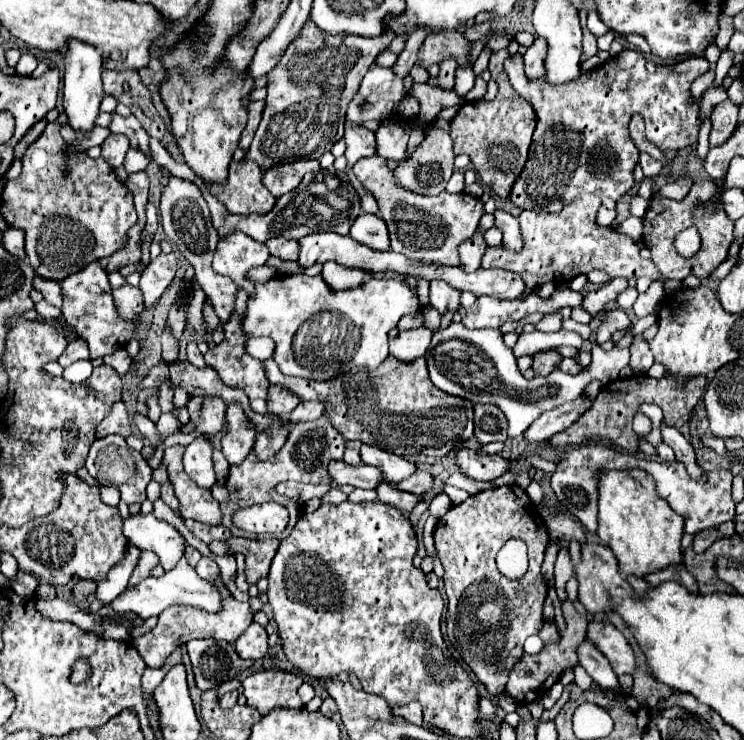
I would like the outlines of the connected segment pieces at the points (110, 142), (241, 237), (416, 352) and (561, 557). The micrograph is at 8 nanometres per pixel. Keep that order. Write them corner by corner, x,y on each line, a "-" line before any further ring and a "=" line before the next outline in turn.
110,134
102,144
102,158
112,166
118,168
124,162
124,156
128,152
128,136
124,134
=
234,230
218,240
214,252
214,270
222,276
240,282
240,286
251,296
255,288
246,280
246,272
254,266
266,264
268,256
268,248
262,242
256,242
240,230
=
424,326
398,332
398,336
390,338
390,354
400,362
412,362
426,354
430,346
430,338
432,338
432,330
=
561,549
558,552
557,560
554,566
554,588
556,588
556,596
560,600
560,604
566,598
565,585
567,581
573,577
573,564
567,549

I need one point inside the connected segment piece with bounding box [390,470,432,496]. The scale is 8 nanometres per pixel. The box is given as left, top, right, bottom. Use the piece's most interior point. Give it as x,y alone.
420,482

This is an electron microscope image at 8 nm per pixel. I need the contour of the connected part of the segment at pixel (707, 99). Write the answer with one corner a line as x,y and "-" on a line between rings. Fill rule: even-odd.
710,86
706,92
704,92
704,96
702,96
702,100
700,100
700,116
702,118
706,118
706,116
710,116
710,112
712,112
712,108
718,104
718,102
722,102
722,100
726,100
728,96
726,96
726,90
720,86
720,88
714,88
714,86

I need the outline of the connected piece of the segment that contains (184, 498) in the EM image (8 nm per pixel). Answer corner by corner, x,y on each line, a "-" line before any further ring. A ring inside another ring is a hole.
170,446
170,448
164,450
164,462
168,464
168,476
170,476
170,482
174,486
174,494
178,498
178,502
180,502
180,516
184,520
190,518
190,520
198,520
198,522
204,522
204,524
218,524
220,522
220,506
218,506
218,502
212,498
210,490
196,486
188,478
188,474
182,468
182,462
180,462
182,454
184,454
184,446

